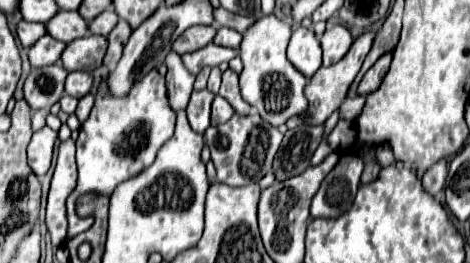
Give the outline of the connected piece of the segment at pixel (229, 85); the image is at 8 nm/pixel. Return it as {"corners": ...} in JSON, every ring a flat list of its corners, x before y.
{"corners":[[227,68,227,70,223,72,223,82,221,82,219,94,227,98,227,102,235,108,237,114,241,114,241,116,249,114,251,106,241,98,241,92,239,92,239,76,237,76,231,68]]}

